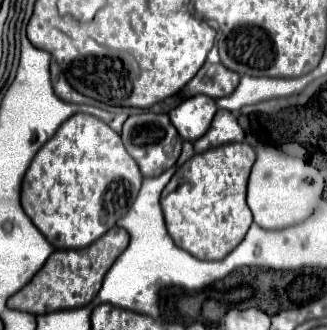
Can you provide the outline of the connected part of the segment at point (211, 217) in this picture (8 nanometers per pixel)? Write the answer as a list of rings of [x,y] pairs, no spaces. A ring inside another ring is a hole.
[[[226,143],[188,159],[162,191],[166,229],[174,243],[194,257],[212,261],[224,259],[246,235],[252,213],[246,205],[246,183],[256,153],[248,143]]]

